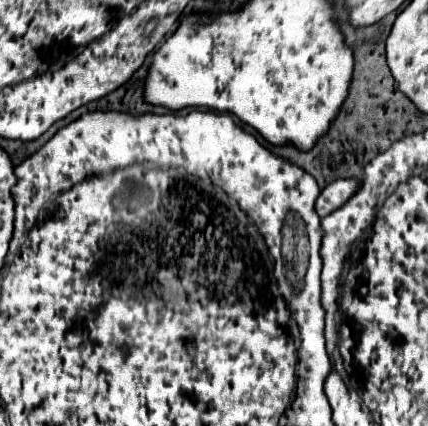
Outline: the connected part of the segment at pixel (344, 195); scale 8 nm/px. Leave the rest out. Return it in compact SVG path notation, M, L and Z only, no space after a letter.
M339 178L339 180L331 182L327 188L321 190L321 194L315 202L317 214L323 218L323 216L331 214L333 210L341 208L359 188L361 188L359 178Z

